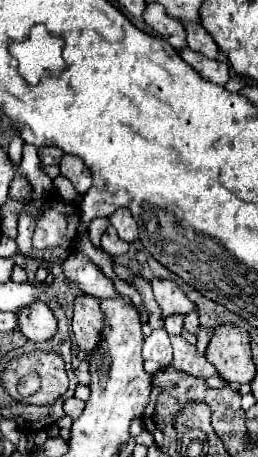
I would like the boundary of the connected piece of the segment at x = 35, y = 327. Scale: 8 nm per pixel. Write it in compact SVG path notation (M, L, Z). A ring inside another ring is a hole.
M39 300L39 304L31 304L31 308L23 308L17 314L19 330L33 342L47 342L57 332L57 320L49 306Z

